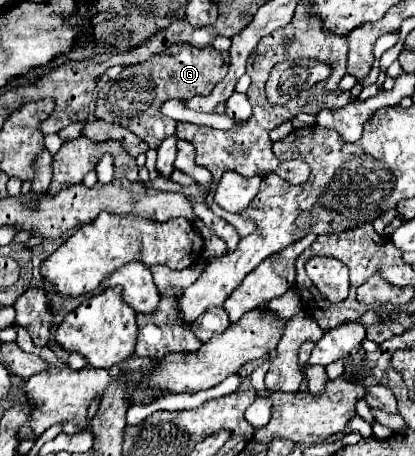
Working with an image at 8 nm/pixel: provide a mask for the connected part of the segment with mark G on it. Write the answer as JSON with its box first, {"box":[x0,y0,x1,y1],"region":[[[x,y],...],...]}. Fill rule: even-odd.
{"box":[95,43,231,147],"region":[[[175,43],[171,47],[167,47],[163,53],[157,53],[153,55],[151,59],[147,59],[145,63],[139,63],[139,65],[127,65],[119,77],[115,81],[107,81],[101,89],[99,89],[99,97],[97,97],[97,109],[95,109],[95,115],[97,119],[103,119],[103,121],[111,121],[111,123],[119,123],[123,127],[127,127],[129,131],[133,131],[135,135],[139,135],[149,147],[159,147],[161,141],[167,137],[167,135],[173,135],[175,133],[175,121],[169,121],[169,119],[163,119],[161,111],[159,111],[159,105],[167,99],[187,99],[187,97],[193,97],[193,95],[209,95],[211,89],[227,75],[229,71],[229,63],[231,63],[231,55],[229,51],[217,51],[213,47],[203,47],[203,49],[197,49],[189,43]]]}

